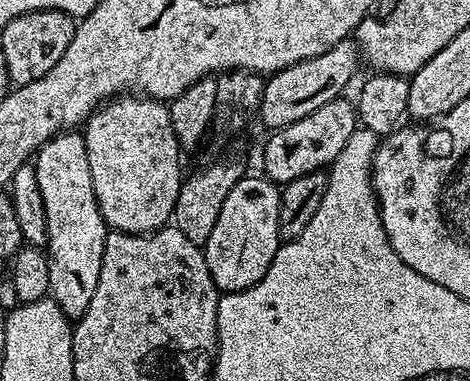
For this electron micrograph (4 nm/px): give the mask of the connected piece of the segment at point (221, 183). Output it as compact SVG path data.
M226 71L216 77L217 96L214 100L214 114L211 117L209 144L203 164L180 185L177 204L172 214L172 225L175 225L183 236L188 236L193 244L202 247L213 231L215 221L227 194L237 182L246 177L247 140L243 132L245 120L241 116L232 116L233 106L241 96L241 82L244 75L240 71Z

